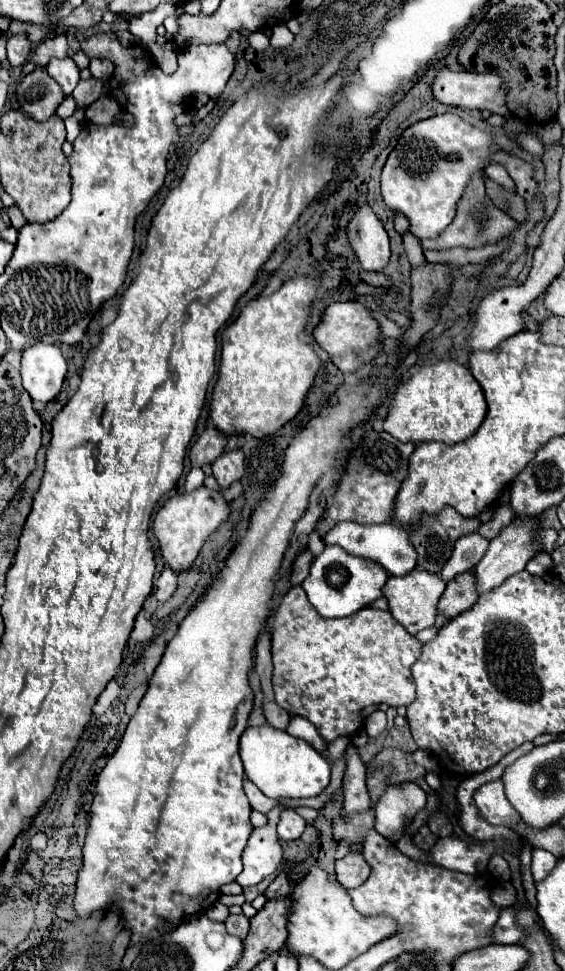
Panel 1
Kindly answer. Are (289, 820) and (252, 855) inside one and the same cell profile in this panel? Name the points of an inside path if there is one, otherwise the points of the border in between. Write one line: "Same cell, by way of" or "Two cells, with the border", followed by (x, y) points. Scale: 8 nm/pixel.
Two cells, with the border (280, 839), (278, 839), (276, 835), (276, 825), (279, 821), (279, 816), (281, 815), (281, 812), (284, 810), (284, 807)

